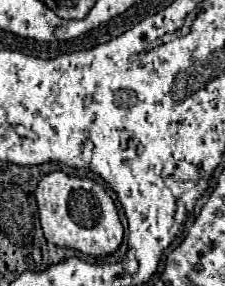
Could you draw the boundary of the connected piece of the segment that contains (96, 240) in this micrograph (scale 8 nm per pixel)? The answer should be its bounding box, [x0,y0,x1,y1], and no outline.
[35,171,123,257]

